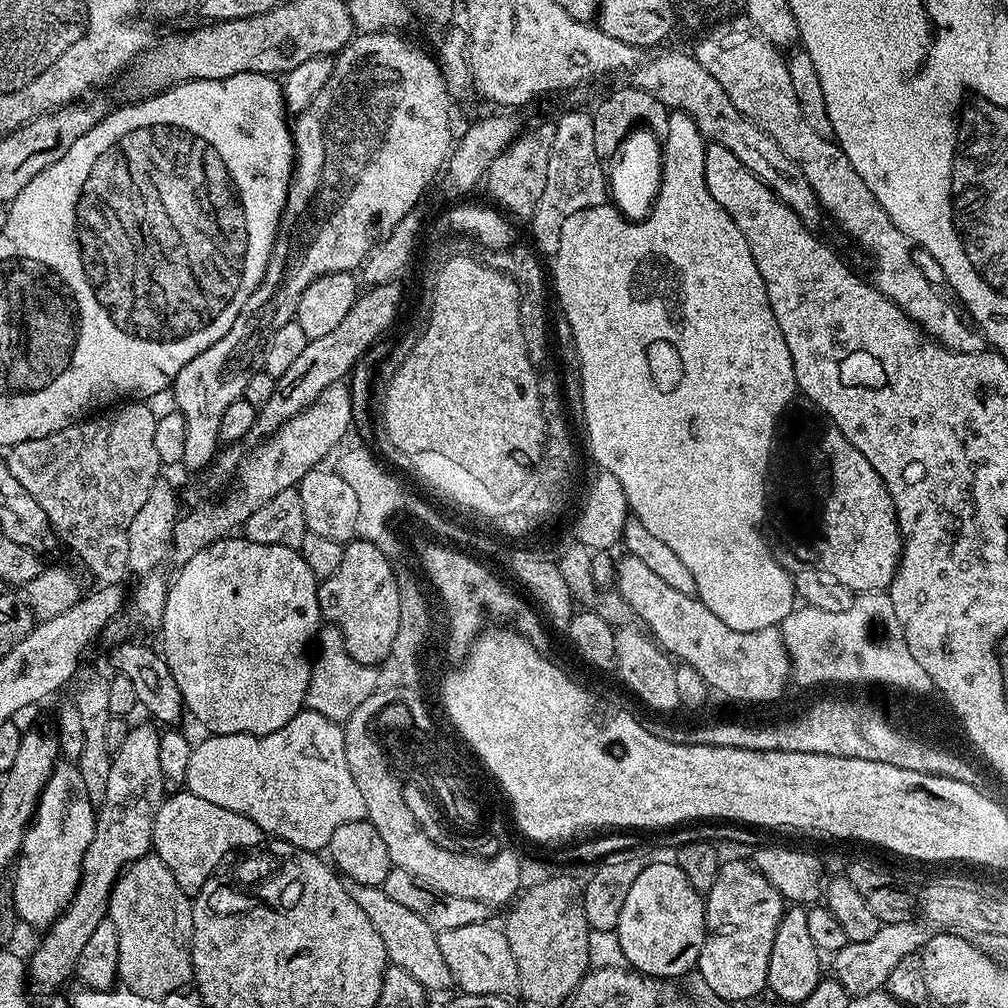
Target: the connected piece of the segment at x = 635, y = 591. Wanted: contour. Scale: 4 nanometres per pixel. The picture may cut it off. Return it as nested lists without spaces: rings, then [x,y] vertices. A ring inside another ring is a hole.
[[[627,554],[621,556],[622,558],[616,560],[615,591],[619,592],[622,598],[626,598],[633,617],[637,621],[640,619],[644,622],[643,627],[650,633],[652,640],[668,656],[675,658],[681,664],[694,666],[694,670],[702,674],[702,678],[713,693],[721,692],[732,700],[753,700],[756,704],[764,704],[767,700],[776,700],[783,694],[788,680],[790,684],[792,660],[788,657],[784,639],[780,637],[779,627],[763,628],[753,632],[730,630],[726,622],[722,622],[696,596],[673,590],[667,582],[662,582],[662,578],[658,578],[658,574],[653,574],[639,558]]]

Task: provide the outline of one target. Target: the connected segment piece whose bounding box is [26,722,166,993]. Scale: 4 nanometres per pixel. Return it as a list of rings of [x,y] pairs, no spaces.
[[[152,722],[129,727],[126,742],[118,746],[112,754],[110,779],[106,782],[106,798],[96,808],[96,829],[90,846],[86,846],[86,854],[80,863],[80,881],[71,902],[64,908],[63,914],[43,933],[40,945],[26,960],[26,980],[31,991],[52,992],[59,984],[72,980],[78,956],[85,949],[90,934],[94,933],[98,924],[108,919],[108,903],[110,894],[116,885],[116,879],[123,874],[136,860],[152,852],[152,835],[154,834],[154,818],[158,814],[161,802],[166,795],[163,786],[161,762],[158,759],[159,740],[161,733]]]

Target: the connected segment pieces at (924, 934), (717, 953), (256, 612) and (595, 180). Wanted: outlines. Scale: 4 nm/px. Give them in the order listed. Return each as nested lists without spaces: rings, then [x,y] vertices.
[[[916,918],[893,924],[881,924],[878,934],[874,934],[870,942],[849,942],[842,951],[831,957],[832,968],[836,971],[833,972],[834,979],[853,998],[881,991],[887,985],[890,970],[894,970],[894,966],[898,966],[902,958],[917,955],[928,941],[929,935],[929,925]]]
[[[731,860],[718,870],[718,879],[706,894],[704,902],[704,945],[700,955],[698,973],[704,979],[703,987],[719,1000],[752,1000],[768,986],[770,950],[774,950],[774,934],[786,911],[786,901],[770,882],[748,860]]]
[[[225,538],[206,546],[202,554],[194,554],[190,562],[179,565],[176,581],[173,579],[168,586],[166,610],[164,619],[160,621],[159,635],[164,635],[162,655],[170,666],[170,674],[178,686],[184,699],[184,707],[201,724],[208,728],[209,733],[222,734],[250,734],[251,736],[265,736],[274,730],[282,730],[290,718],[294,718],[305,707],[306,690],[310,686],[312,662],[310,659],[310,645],[321,627],[322,617],[318,602],[318,581],[311,573],[310,566],[303,561],[299,551],[286,546],[266,546],[247,538]]]
[[[570,112],[562,115],[553,125],[555,130],[551,142],[549,165],[546,170],[546,187],[542,190],[542,198],[536,207],[535,214],[530,217],[530,230],[534,240],[535,251],[546,258],[551,258],[558,252],[561,241],[562,222],[578,210],[588,209],[590,206],[602,206],[608,196],[608,178],[606,170],[603,170],[603,161],[600,161],[594,149],[594,126],[591,115],[585,112]]]

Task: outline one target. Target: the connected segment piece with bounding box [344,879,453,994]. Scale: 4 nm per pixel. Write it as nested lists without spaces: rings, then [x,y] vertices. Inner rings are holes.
[[[345,879],[344,885],[350,898],[358,902],[362,914],[370,918],[370,926],[378,930],[378,938],[382,938],[382,946],[386,946],[388,960],[393,967],[404,969],[413,975],[429,993],[435,994],[453,987],[452,975],[443,961],[442,950],[438,947],[438,934],[426,921],[418,918],[414,910],[392,901],[390,894],[386,894],[382,886],[362,886],[350,879]]]

